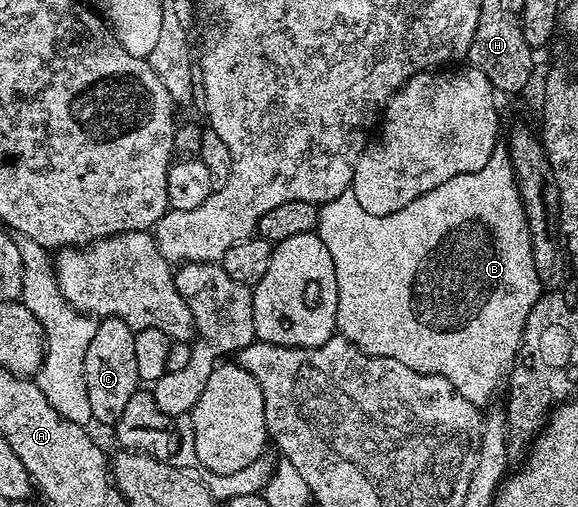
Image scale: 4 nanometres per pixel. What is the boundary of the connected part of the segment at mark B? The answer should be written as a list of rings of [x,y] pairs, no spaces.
[[[497,146],[496,152],[474,173],[462,173],[458,177],[450,177],[450,181],[442,181],[438,189],[430,189],[430,193],[422,193],[410,205],[401,211],[389,215],[366,213],[362,205],[358,205],[358,197],[354,197],[351,189],[344,191],[334,201],[320,207],[320,219],[316,223],[315,234],[320,236],[322,245],[330,249],[330,257],[334,261],[334,273],[338,277],[338,313],[336,314],[336,330],[354,345],[361,347],[367,355],[390,357],[394,361],[402,361],[402,365],[410,365],[423,375],[441,375],[466,397],[466,401],[483,405],[496,395],[496,390],[505,386],[508,372],[522,341],[522,333],[526,329],[526,319],[530,317],[530,309],[541,297],[542,284],[538,277],[538,269],[534,265],[534,249],[530,245],[530,225],[526,221],[526,213],[522,205],[522,197],[518,193],[516,174],[512,168],[512,158],[508,156],[507,146]]]

